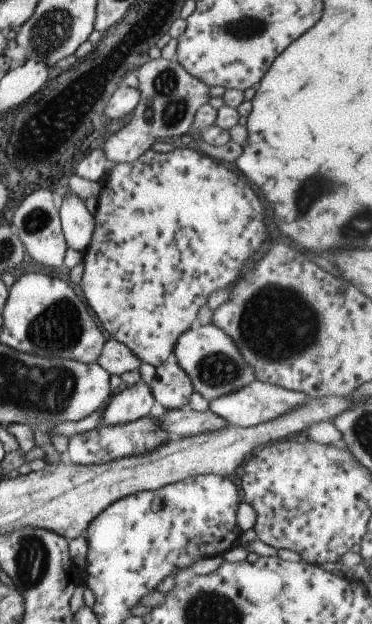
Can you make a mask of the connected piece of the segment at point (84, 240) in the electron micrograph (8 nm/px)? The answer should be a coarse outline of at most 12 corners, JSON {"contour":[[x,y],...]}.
{"contour":[[68,190],[59,209],[67,246],[82,254],[95,218]]}

